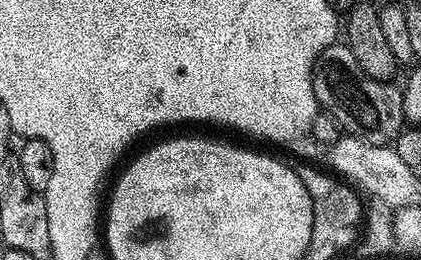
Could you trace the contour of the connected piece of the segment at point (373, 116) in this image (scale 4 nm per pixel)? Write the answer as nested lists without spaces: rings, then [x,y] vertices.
[[[344,42],[333,43],[327,49],[321,51],[320,57],[313,65],[313,98],[337,123],[344,134],[354,135],[356,139],[362,139],[364,143],[376,143],[389,145],[396,140],[403,130],[403,107],[401,105],[401,91],[389,81],[373,79],[365,75],[363,69],[359,69],[359,61],[355,61],[355,53]]]

